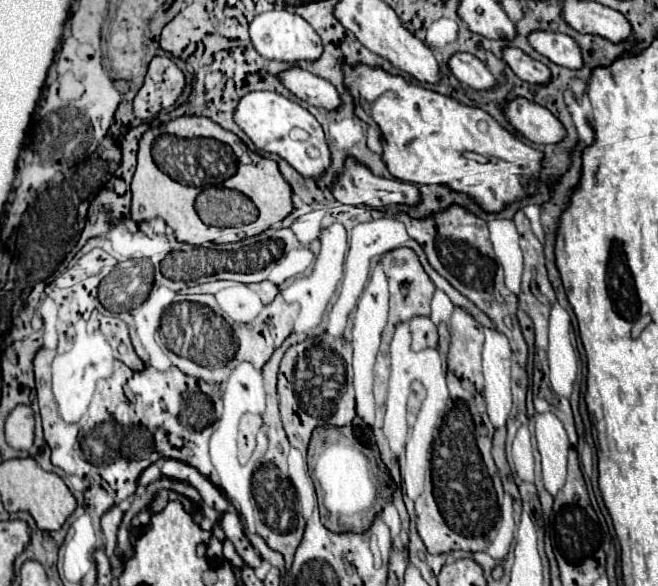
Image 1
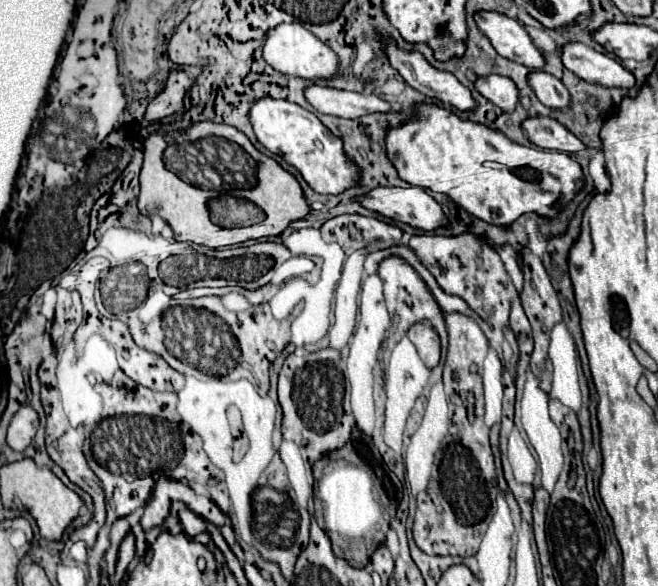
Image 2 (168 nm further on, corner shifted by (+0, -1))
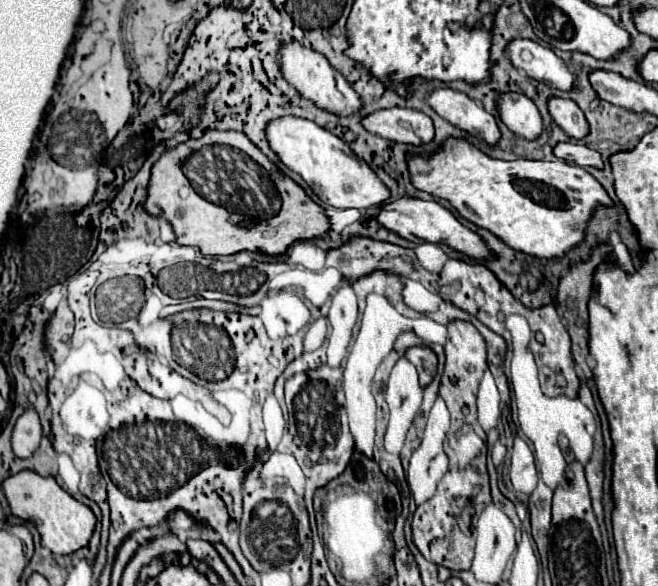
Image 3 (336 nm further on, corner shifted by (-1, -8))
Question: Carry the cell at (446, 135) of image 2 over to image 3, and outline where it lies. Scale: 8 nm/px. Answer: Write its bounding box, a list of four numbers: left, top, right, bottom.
[406,138,612,258]

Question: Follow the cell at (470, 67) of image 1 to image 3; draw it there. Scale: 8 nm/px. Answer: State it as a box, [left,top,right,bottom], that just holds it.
[496,92,542,140]

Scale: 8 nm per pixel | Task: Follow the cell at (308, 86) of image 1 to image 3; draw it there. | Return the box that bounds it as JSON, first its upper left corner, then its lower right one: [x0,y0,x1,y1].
[362,108,434,144]

